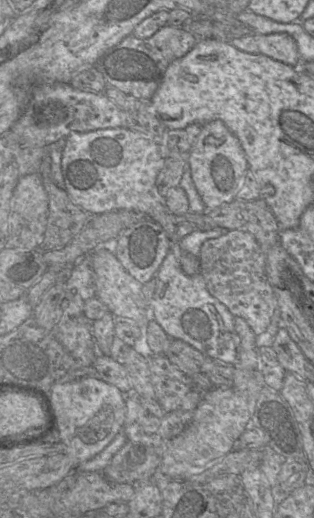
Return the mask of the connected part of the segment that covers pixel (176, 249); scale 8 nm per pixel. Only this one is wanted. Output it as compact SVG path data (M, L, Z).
M221 227L194 230L180 241L171 242L171 247L156 273L156 288L149 308L151 318L163 328L169 338L182 340L211 359L235 365L240 348L234 327L235 317L224 304L209 293L200 272L188 276L182 271L179 263L182 252L198 257L204 241L218 238L226 231Z

